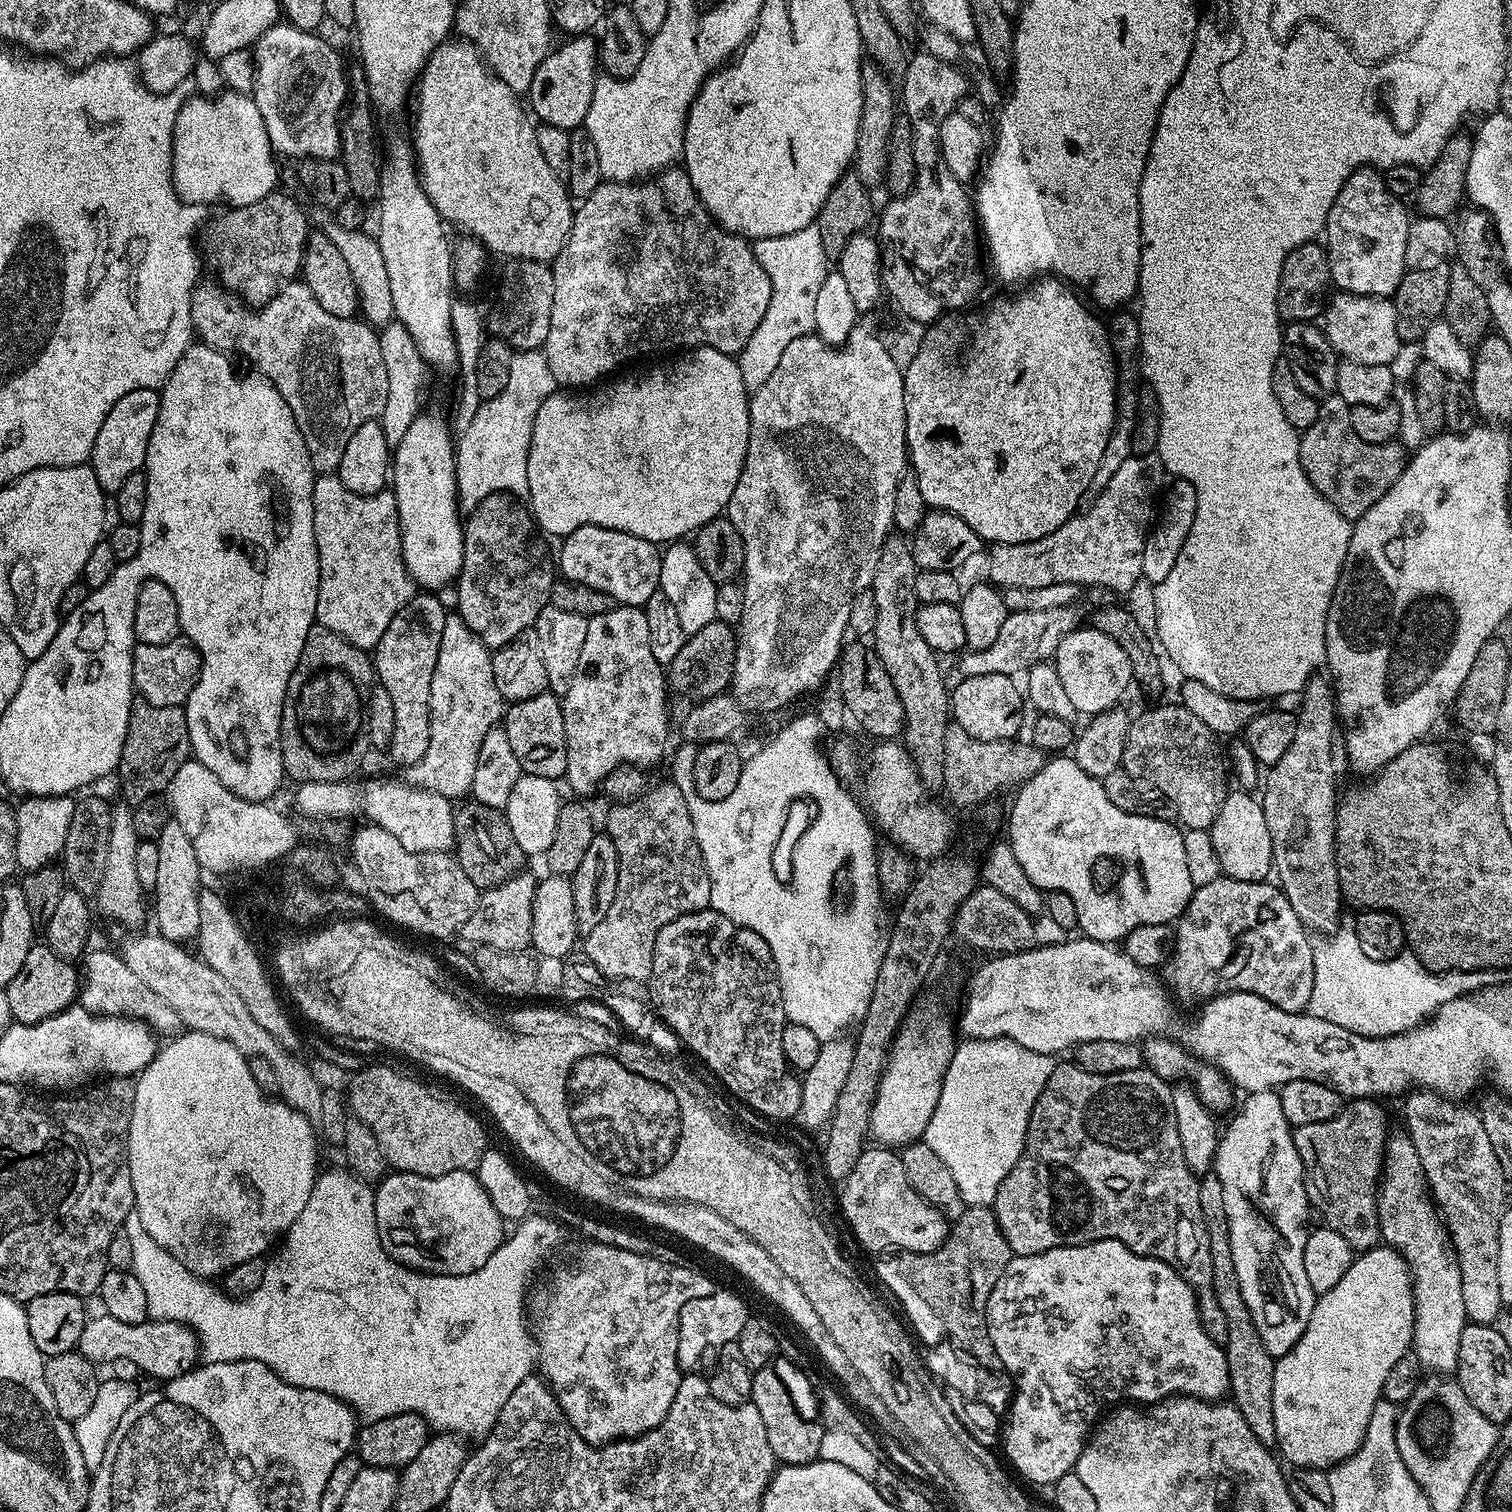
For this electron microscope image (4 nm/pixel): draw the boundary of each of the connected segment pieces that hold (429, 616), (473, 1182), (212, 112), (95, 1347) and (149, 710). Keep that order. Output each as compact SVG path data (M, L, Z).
M413 594L410 602L394 614L374 649L375 679L394 702L394 736L387 755L399 766L418 762L426 754L426 746L430 746L430 682L438 662L438 646L442 646L442 626L446 626L450 614L436 596L439 595Z
M389 1171L375 1185L376 1229L392 1260L429 1276L465 1276L490 1259L506 1239L506 1222L472 1172L419 1176Z
M224 90L211 98L204 94L193 97L193 100L192 97L185 99L180 107L172 135L172 185L180 198L188 204L201 206L220 204L225 200L228 208L241 208L273 195L280 180L280 172L276 169L278 156L270 134L266 132L266 122L262 122L262 114L258 114L258 106L251 95Z
M107 1314L93 1315L84 1324L78 1351L97 1366L111 1366L118 1358L127 1358L140 1367L145 1377L153 1376L156 1382L167 1382L193 1367L198 1360L196 1335L184 1324L173 1320L152 1320L143 1324L118 1322Z
M133 703L118 769L123 799L135 806L146 798L161 795L171 784L174 774L178 774L178 766L186 763L191 756L190 730L183 707Z

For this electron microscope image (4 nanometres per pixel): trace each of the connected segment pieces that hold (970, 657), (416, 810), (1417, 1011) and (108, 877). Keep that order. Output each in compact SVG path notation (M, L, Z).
M1066 605L1058 609L1026 613L1009 612L1006 622L1002 622L1002 631L998 633L997 640L986 646L986 650L968 650L959 657L959 675L965 677L978 674L1006 674L1016 678L1019 677L1019 672L1020 675L1027 673L1034 664L1051 661L1062 638L1081 627L1082 620L1078 609L1079 607Z
M355 779L338 782L300 782L296 787L296 808L304 816L313 816L316 820L340 820L343 816L365 816L365 821L387 830L411 852L451 853L456 843L456 813L453 801L442 794L434 794L425 788L414 788L403 779L368 780L365 784L355 784Z
M1341 915L1340 924L1321 944L1313 947L1314 954L1314 991L1310 994L1307 1015L1314 1018L1326 1018L1326 1022L1334 1022L1334 1026L1349 1028L1359 1036L1396 1036L1400 1032L1408 1032L1423 1024L1433 1012L1446 1002L1457 1000L1459 996L1479 992L1485 987L1483 972L1432 972L1413 952L1405 950L1393 960L1374 962L1362 954L1362 946L1358 946L1356 922L1351 915Z
M127 803L112 804L110 822L110 847L106 849L106 874L102 874L102 886L94 897L94 904L108 920L121 924L124 928L136 928L144 920L144 896L146 890L138 882L138 873L134 867L138 854L140 835L134 830L132 808Z

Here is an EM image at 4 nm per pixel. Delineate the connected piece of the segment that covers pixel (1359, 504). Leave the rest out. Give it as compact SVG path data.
M1330 395L1320 401L1318 418L1314 426L1303 429L1300 436L1300 461L1302 470L1310 482L1336 509L1350 521L1359 520L1402 474L1408 464L1409 453L1403 444L1371 444L1362 442L1350 426L1351 407L1345 405L1342 397Z

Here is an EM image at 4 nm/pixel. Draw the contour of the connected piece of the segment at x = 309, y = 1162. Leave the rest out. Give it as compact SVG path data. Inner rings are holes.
M195 1030L185 1031L169 1040L172 1041L165 1048L163 1045L157 1051L156 1056L147 1064L143 1072L139 1073L135 1081L134 1110L128 1131L128 1165L130 1166L130 1182L134 1186L134 1198L136 1199L134 1210L142 1226L146 1226L146 1234L150 1234L150 1238L154 1238L158 1246L174 1254L174 1258L178 1258L178 1262L182 1262L186 1270L190 1270L195 1276L201 1278L216 1278L212 1276L220 1278L239 1263L247 1262L250 1258L264 1256L288 1231L294 1218L302 1214L306 1202L310 1202L310 1194L318 1179L318 1172L316 1173L318 1132L313 1121L309 1120L304 1113L294 1110L285 1104L283 1099L273 1098L258 1088L253 1075L250 1074L250 1066L246 1057L230 1042L214 1034Z

